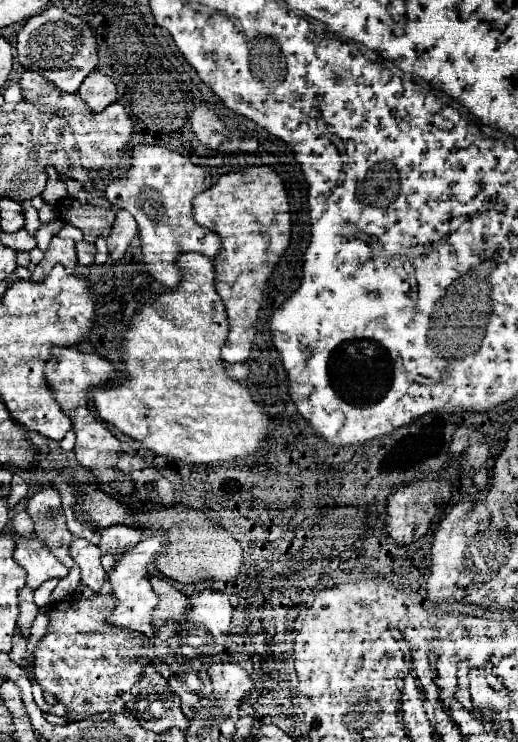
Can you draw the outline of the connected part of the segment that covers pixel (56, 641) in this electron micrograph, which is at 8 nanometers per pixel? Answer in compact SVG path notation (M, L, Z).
M92 594L90 598L84 596L74 596L68 600L62 600L50 608L50 622L48 622L48 632L38 640L36 644L36 680L42 686L44 692L50 692L56 696L56 700L64 702L68 706L68 718L72 720L82 720L90 718L94 714L110 712L118 714L124 708L122 692L128 692L132 686L136 686L144 678L144 670L154 662L156 658L156 646L146 634L140 632L126 632L120 628L110 626L106 620L112 616L114 610L114 596L112 594Z

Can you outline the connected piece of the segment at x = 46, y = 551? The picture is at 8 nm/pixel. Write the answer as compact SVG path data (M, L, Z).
M36 534L16 538L14 560L26 570L26 584L34 590L48 578L64 578L68 574L68 566L64 566Z

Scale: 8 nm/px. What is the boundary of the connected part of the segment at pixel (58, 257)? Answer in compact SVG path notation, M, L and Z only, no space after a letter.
M52 236L50 240L50 248L44 252L44 260L36 266L36 270L32 272L32 280L34 282L42 282L44 276L56 266L56 264L64 264L68 272L72 272L78 264L78 256L76 256L76 242L74 240L62 240L60 236Z

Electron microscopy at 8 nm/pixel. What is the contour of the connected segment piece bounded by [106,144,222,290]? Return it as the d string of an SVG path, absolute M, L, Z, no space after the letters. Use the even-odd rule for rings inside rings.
M140 144L134 148L132 166L126 176L112 180L106 188L106 198L116 208L124 208L136 218L146 268L168 290L178 288L180 284L180 254L200 252L208 258L214 258L220 252L222 240L218 238L218 234L210 232L204 226L198 226L192 216L192 200L210 186L210 174L204 174L202 168L190 162L180 162L178 152L172 152L164 146Z

